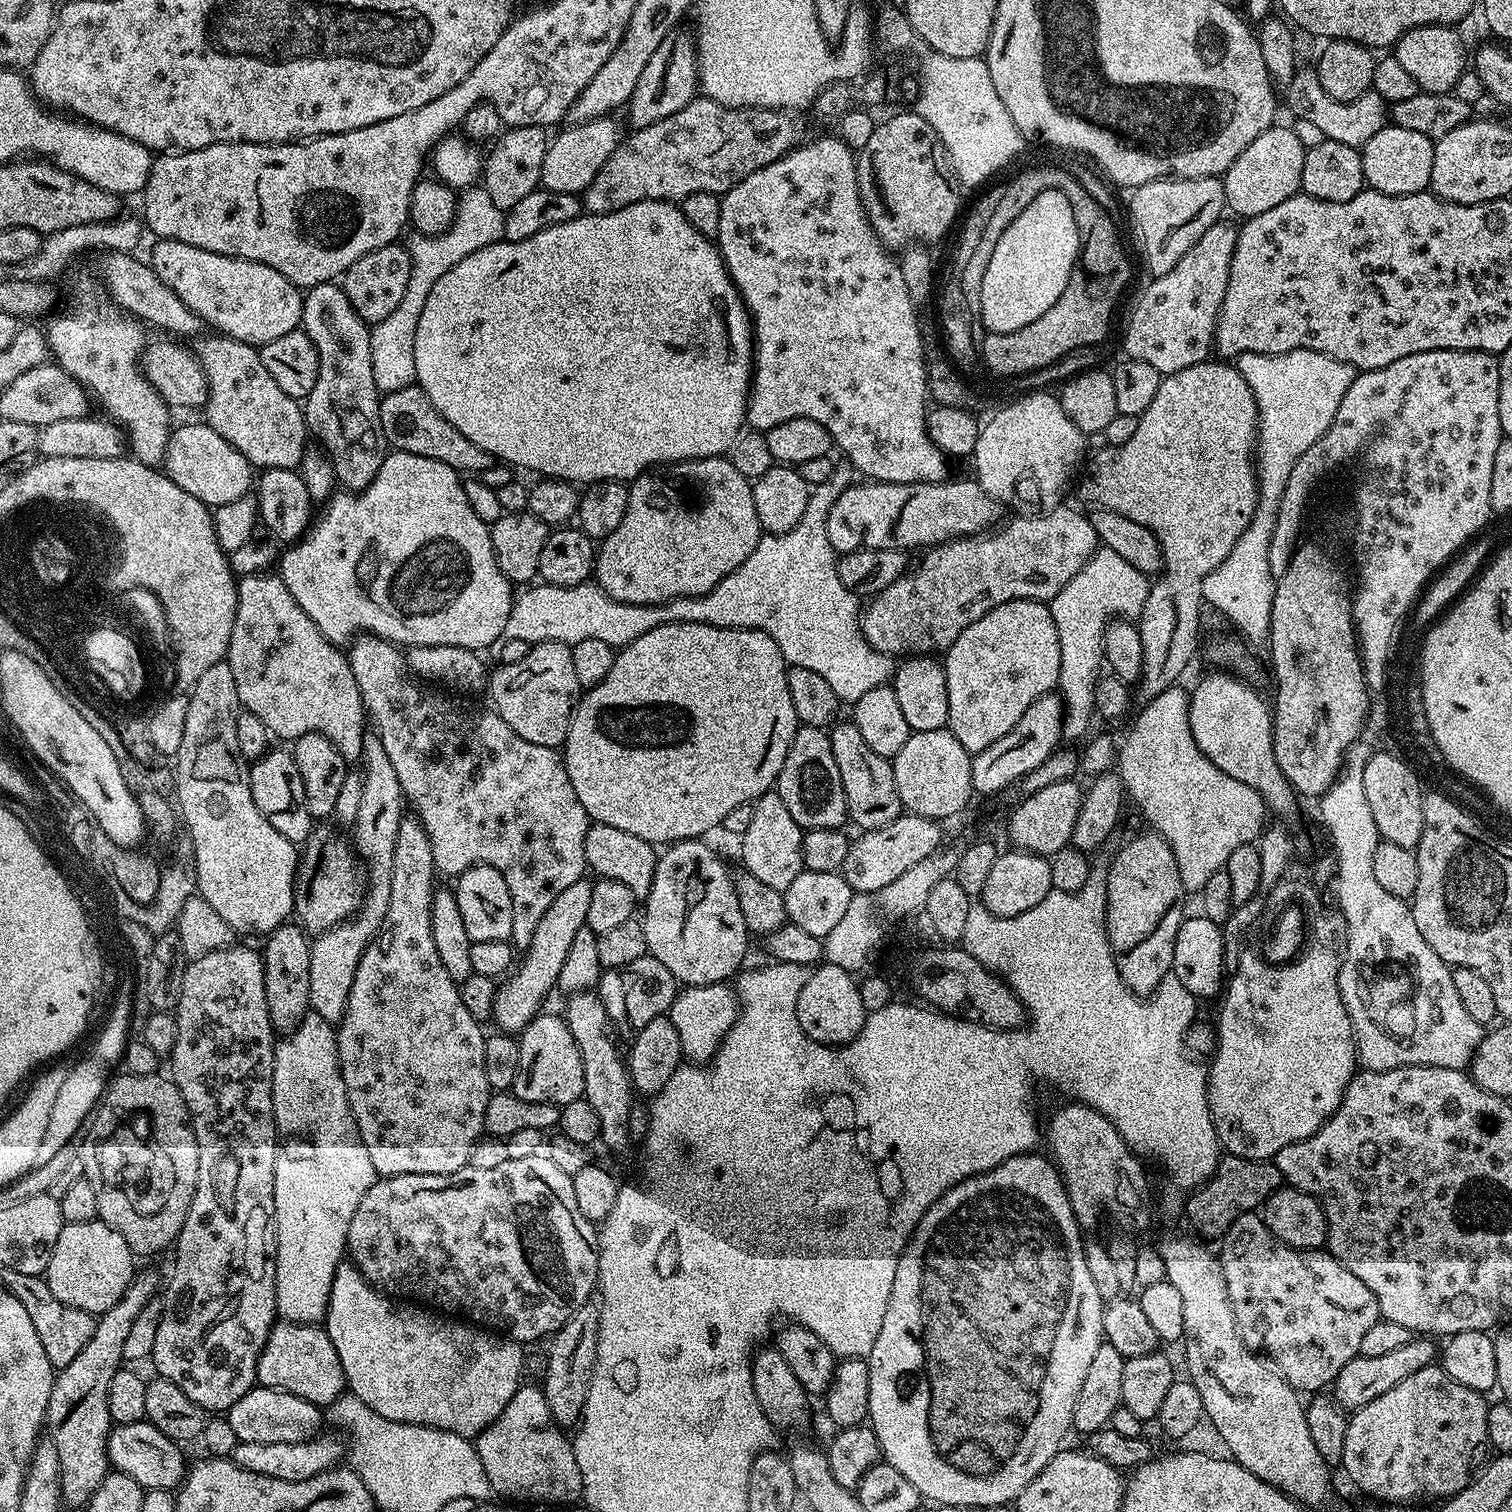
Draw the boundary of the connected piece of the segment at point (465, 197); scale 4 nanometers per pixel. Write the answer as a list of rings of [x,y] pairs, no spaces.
[[[474,186],[459,197],[456,217],[447,232],[440,236],[416,234],[412,241],[407,241],[412,269],[406,294],[402,294],[402,302],[398,302],[398,307],[391,312],[390,318],[382,318],[382,322],[373,324],[370,328],[370,362],[377,392],[393,392],[416,384],[414,334],[418,334],[418,318],[422,318],[422,306],[426,306],[426,298],[434,282],[438,282],[438,278],[442,278],[446,270],[458,266],[462,258],[470,258],[474,250],[500,243],[504,239],[504,217],[501,205],[490,202],[490,194],[486,194],[484,187]]]

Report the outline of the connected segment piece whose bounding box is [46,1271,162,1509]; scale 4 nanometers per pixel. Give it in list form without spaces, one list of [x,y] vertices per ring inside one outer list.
[[[137,1271],[130,1286],[110,1310],[99,1313],[90,1342],[78,1350],[74,1362],[55,1373],[46,1417],[47,1431],[52,1431],[50,1444],[56,1450],[60,1467],[60,1495],[63,1503],[72,1508],[83,1509],[102,1478],[110,1471],[108,1463],[108,1434],[114,1425],[110,1418],[108,1391],[110,1378],[125,1363],[122,1350],[126,1337],[134,1327],[134,1318],[142,1314],[145,1306],[161,1291],[162,1276],[156,1272]]]

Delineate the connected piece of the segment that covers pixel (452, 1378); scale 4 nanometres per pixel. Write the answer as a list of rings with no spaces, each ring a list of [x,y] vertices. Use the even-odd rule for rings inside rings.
[[[341,1262],[336,1267],[328,1299],[326,1331],[330,1342],[334,1342],[334,1350],[338,1350],[338,1358],[342,1362],[347,1391],[351,1395],[362,1398],[362,1402],[366,1402],[371,1410],[377,1411],[383,1418],[392,1419],[394,1422],[422,1424],[426,1427],[440,1428],[442,1431],[452,1431],[454,1434],[467,1438],[476,1438],[484,1428],[490,1427],[499,1418],[503,1410],[506,1409],[507,1403],[510,1402],[510,1398],[513,1398],[515,1392],[522,1385],[520,1375],[524,1372],[524,1352],[520,1349],[523,1347],[517,1341],[510,1340],[507,1336],[497,1334],[495,1331],[485,1330],[471,1322],[465,1322],[460,1318],[449,1318],[447,1315],[437,1314],[435,1311],[425,1310],[420,1306],[405,1306],[393,1299],[391,1295],[378,1290],[376,1285],[371,1284],[362,1275],[359,1268],[351,1262]]]

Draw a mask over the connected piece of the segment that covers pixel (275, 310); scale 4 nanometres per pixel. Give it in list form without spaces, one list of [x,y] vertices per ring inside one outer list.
[[[157,239],[152,248],[152,260],[150,266],[194,314],[200,316],[209,329],[217,333],[229,336],[231,340],[237,340],[243,344],[263,346],[274,342],[274,338],[282,338],[282,334],[290,334],[301,327],[304,318],[304,296],[301,289],[291,284],[278,270],[274,270],[265,264],[259,264],[253,260],[240,260],[236,256],[223,256],[210,250],[202,250],[198,246],[190,246],[177,240]]]

